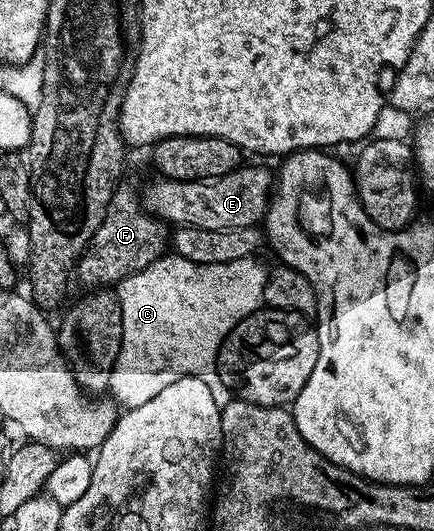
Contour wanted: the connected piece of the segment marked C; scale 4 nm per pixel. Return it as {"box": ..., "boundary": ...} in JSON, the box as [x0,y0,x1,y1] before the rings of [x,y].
{"box":[109,255,267,409],"boundary":[[[163,255],[148,267],[144,267],[144,271],[133,273],[130,277],[125,277],[116,289],[118,302],[120,303],[120,311],[122,312],[122,346],[120,347],[118,361],[114,364],[114,370],[110,376],[109,392],[112,394],[113,400],[117,402],[119,406],[125,407],[126,409],[135,409],[144,403],[148,403],[148,399],[156,399],[156,395],[160,395],[170,383],[176,383],[176,379],[180,379],[181,377],[195,377],[196,379],[204,379],[204,383],[208,383],[208,387],[212,391],[212,395],[216,399],[218,406],[227,405],[227,403],[232,400],[232,391],[222,382],[222,376],[218,374],[218,348],[222,346],[222,342],[225,341],[227,335],[231,333],[245,317],[263,308],[264,302],[262,296],[264,295],[264,283],[266,282],[267,272],[267,266],[262,266],[261,263],[258,262],[258,259],[254,257],[236,259],[236,263],[201,265],[200,263],[192,263],[192,259],[184,259],[177,255]]]}

